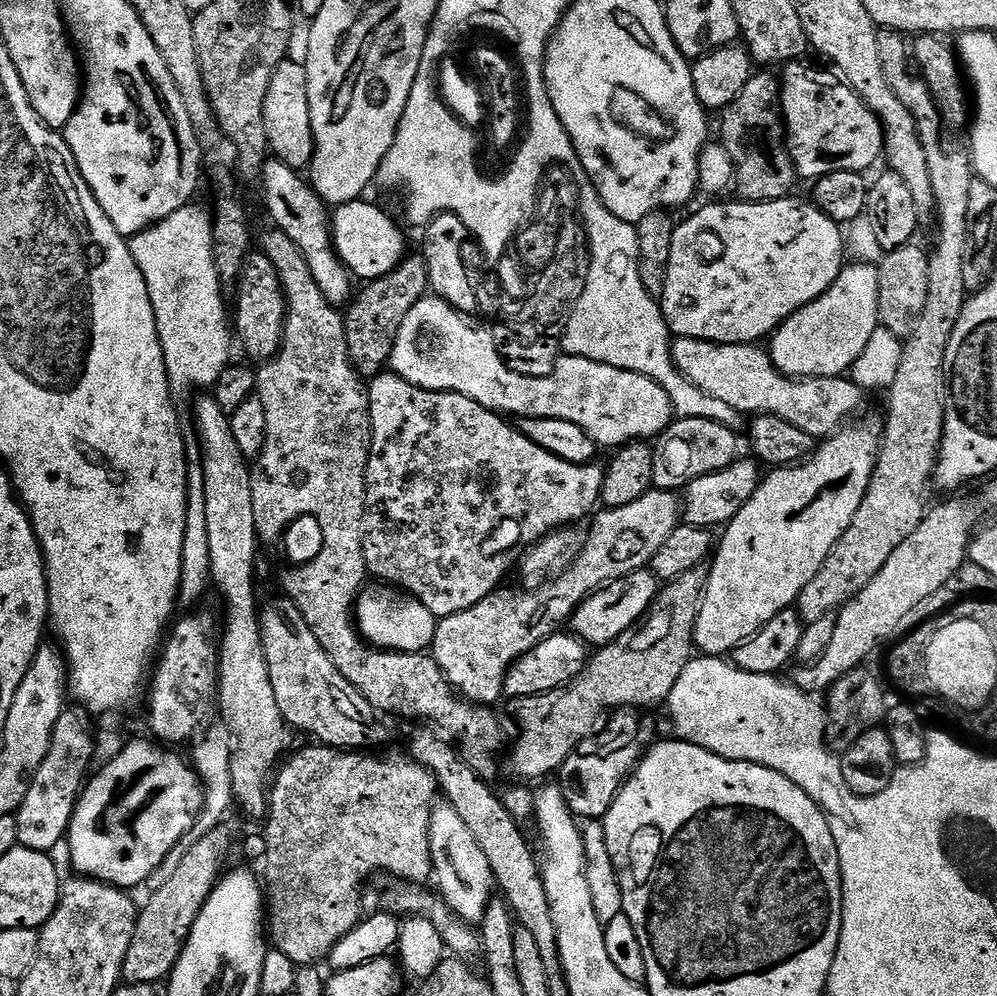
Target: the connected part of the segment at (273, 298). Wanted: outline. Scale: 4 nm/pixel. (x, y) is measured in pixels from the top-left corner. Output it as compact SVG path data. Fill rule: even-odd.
M252 254L245 260L244 271L238 284L240 296L238 306L234 308L234 328L238 340L244 343L248 356L255 362L272 359L280 351L280 342L284 338L284 314L286 301L280 287L280 278L270 258L263 254Z

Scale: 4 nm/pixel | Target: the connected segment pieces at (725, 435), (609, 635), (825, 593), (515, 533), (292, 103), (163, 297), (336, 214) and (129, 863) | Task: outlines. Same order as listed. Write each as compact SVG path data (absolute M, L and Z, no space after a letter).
M676 418L655 437L654 485L660 490L683 490L694 478L726 470L738 459L736 452L737 433L718 422L706 418Z
M639 568L621 580L611 580L576 607L570 621L571 631L589 646L603 646L617 640L623 632L635 629L644 619L661 587L661 581L648 568Z
M887 30L880 32L878 38L878 58L882 62L882 74L886 77L886 82L890 86L890 90L894 90L894 94L898 96L898 102L902 102L902 106L906 106L906 110L910 110L910 114L916 120L916 128L920 131L920 141L926 150L926 162L930 170L930 182L934 182L934 198L936 199L936 210L934 213L935 219L940 219L940 229L936 232L936 249L931 249L928 257L928 269L930 270L930 291L926 294L926 307L922 310L922 318L918 318L918 326L914 326L914 334L910 334L903 341L904 349L902 350L902 362L898 366L898 375L894 378L894 382L886 390L888 396L888 417L884 420L884 428L882 427L882 439L880 441L880 453L876 456L876 469L870 478L870 486L866 490L866 498L862 498L862 506L858 506L858 514L854 514L854 518L850 522L850 526L842 534L842 538L834 546L834 550L824 560L824 565L818 570L818 574L814 574L814 578L810 578L810 582L806 582L806 586L802 590L798 601L798 611L805 625L818 622L818 618L826 618L840 611L844 605L849 604L859 592L863 590L867 584L878 574L878 570L882 570L882 566L886 566L886 562L890 562L890 554L894 554L894 550L898 550L898 546L902 546L902 542L906 542L906 538L910 538L910 534L914 534L914 530L918 530L918 526L924 520L924 513L928 500L928 487L931 489L934 484L936 475L936 459L940 456L940 443L944 437L944 419L946 418L946 402L948 401L948 376L944 373L946 366L946 346L950 346L950 334L954 334L954 326L958 326L958 318L964 313L966 307L966 297L969 295L968 287L966 286L965 267L968 264L969 232L967 222L967 207L970 201L970 184L974 179L972 161L967 151L951 152L950 149L944 148L944 144L940 141L940 132L942 133L942 121L940 111L936 109L936 100L930 94L928 85L923 79L910 77L907 73L907 62L910 57L910 48L906 43L905 37L899 32L890 32Z
M381 374L371 377L370 383L367 385L368 401L370 402L370 418L372 419L372 449L368 451L368 469L366 470L366 490L364 491L364 557L366 558L366 566L369 573L373 577L377 576L377 581L387 582L392 586L399 586L408 595L416 597L422 602L422 606L426 606L426 610L430 610L438 618L445 616L453 616L462 610L470 610L474 606L478 606L478 602L482 602L486 597L492 595L501 587L504 575L512 568L512 563L519 561L522 554L527 553L529 549L536 545L539 540L549 536L551 532L557 528L575 525L576 520L580 520L583 516L591 517L597 511L598 505L601 503L600 495L602 494L602 486L604 485L604 468L599 463L593 462L590 464L575 464L574 462L566 462L562 458L558 458L554 454L550 454L546 450L542 450L542 446L538 446L534 442L530 442L530 438L526 438L519 427L512 428L507 419L499 412L492 412L486 406L482 406L478 402L474 402L470 398L466 398L457 392L431 392L430 390L422 390L418 386L414 386L410 382L406 382L401 376L395 374Z
M285 58L274 70L270 86L266 90L266 134L271 155L286 166L304 170L312 163L316 143L310 122L310 98L308 97L308 75L303 63L298 59Z
M189 202L184 207L174 210L174 214L167 216L165 220L160 220L156 224L151 224L145 232L140 232L134 237L131 237L130 247L132 250L132 257L138 266L138 270L142 270L142 278L148 287L150 294L150 302L154 306L154 318L156 319L156 329L158 330L158 338L160 345L164 351L164 362L168 367L168 378L173 389L180 390L180 388L200 388L196 390L208 390L215 385L219 380L220 375L224 373L225 368L229 367L230 359L228 355L232 352L232 340L234 344L234 332L230 327L230 312L224 309L224 296L222 285L220 283L220 275L216 269L216 249L212 243L212 216L204 214L200 208L195 208L195 203Z
M361 198L341 204L330 216L336 252L348 271L360 282L377 280L390 274L390 270L397 268L406 255L403 230L378 205L367 204L366 201Z
M151 739L148 740L125 743L118 758L103 765L100 773L97 776L95 773L85 783L80 799L76 801L66 837L66 849L72 855L73 866L80 871L77 873L125 890L140 888L151 872L158 870L166 856L191 831L204 809L205 786L195 767L176 753L179 751L157 746Z

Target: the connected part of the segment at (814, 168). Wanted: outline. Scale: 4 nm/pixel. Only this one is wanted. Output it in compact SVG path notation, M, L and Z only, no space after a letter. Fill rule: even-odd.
M801 58L783 65L780 85L782 128L788 131L786 147L797 177L805 176L808 182L815 182L821 176L842 170L867 173L867 168L881 159L884 127L835 71L815 68L806 61Z

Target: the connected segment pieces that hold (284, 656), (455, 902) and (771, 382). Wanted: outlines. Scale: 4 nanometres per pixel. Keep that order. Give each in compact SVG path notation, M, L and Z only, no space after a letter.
M287 598L264 606L261 611L263 649L274 685L278 708L289 727L308 732L325 747L337 750L378 750L390 738L379 713L347 682L322 650L295 604Z
M447 802L433 807L428 837L432 851L432 871L437 884L435 887L439 895L452 907L454 914L458 914L468 924L479 926L494 899L494 877L490 862L486 862L486 854L482 854L482 846L478 846L474 834L462 820L462 814Z
M681 336L672 341L672 361L698 390L734 406L745 414L774 414L806 434L827 438L860 408L865 393L856 381L844 376L783 376L767 351L756 344L709 344L707 340Z

